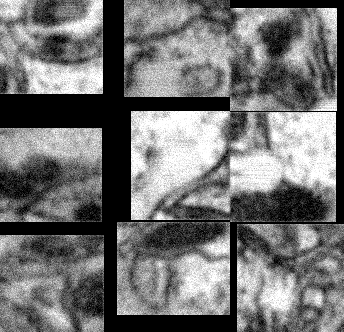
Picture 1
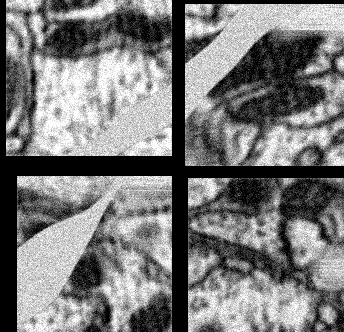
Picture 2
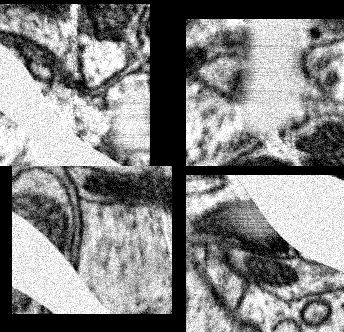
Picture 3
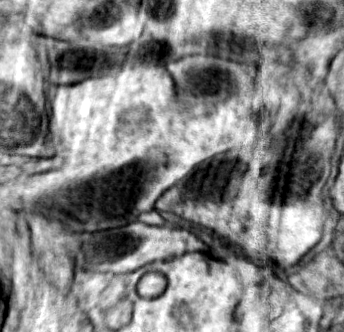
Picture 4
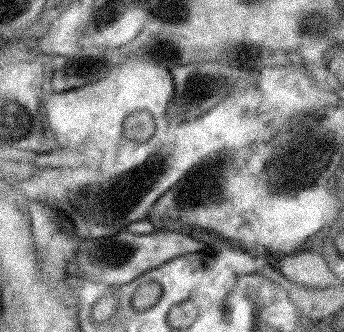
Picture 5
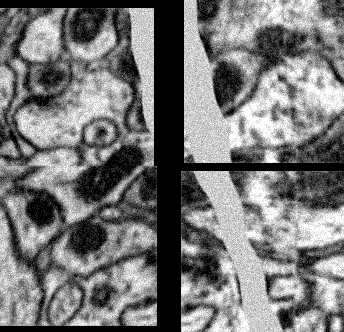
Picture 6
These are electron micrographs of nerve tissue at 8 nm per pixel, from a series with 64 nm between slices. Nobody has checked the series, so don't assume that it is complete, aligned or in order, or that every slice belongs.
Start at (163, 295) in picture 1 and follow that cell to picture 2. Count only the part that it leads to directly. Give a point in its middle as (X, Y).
(239, 138)

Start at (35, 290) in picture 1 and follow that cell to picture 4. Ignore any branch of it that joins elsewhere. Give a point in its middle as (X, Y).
(319, 51)

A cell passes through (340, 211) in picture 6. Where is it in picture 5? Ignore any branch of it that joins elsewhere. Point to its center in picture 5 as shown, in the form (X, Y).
(280, 222)

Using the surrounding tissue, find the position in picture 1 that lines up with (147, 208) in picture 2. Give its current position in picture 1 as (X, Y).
(46, 268)

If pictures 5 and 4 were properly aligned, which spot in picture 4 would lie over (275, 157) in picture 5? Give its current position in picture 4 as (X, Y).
(272, 164)

